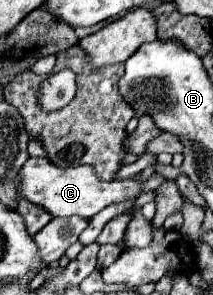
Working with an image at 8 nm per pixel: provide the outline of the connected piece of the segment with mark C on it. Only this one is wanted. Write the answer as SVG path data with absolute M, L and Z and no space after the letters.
M29 158L25 166L21 168L21 186L19 196L25 196L29 202L35 202L43 206L51 216L83 216L93 218L97 212L111 204L129 202L135 200L147 180L155 174L155 170L149 166L143 172L127 178L127 180L101 180L97 172L89 166L73 166L73 168L59 168L47 158Z

